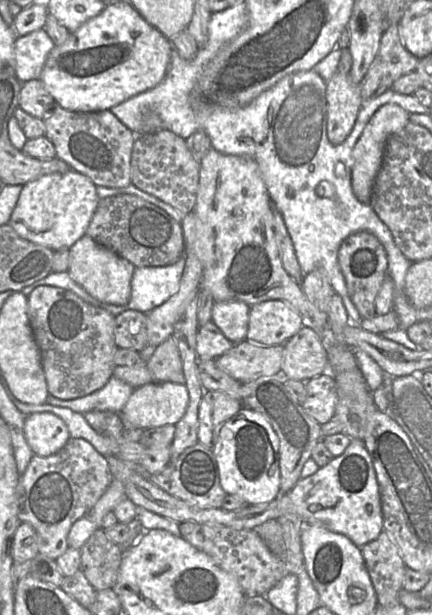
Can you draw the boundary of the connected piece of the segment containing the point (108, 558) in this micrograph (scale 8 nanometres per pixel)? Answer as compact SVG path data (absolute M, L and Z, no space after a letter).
M97 529L81 548L80 570L96 591L114 589L123 555L122 547Z

